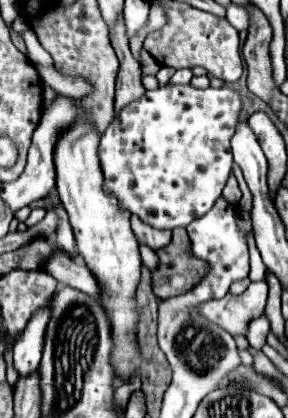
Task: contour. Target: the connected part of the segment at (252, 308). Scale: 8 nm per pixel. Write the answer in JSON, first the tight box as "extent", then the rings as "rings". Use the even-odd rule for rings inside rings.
{"extent":[198,282,268,334],"rings":[[[252,282],[248,290],[240,296],[224,296],[222,300],[208,300],[198,306],[198,312],[222,326],[230,334],[246,334],[248,322],[258,318],[264,312],[268,298],[268,284]]]}

